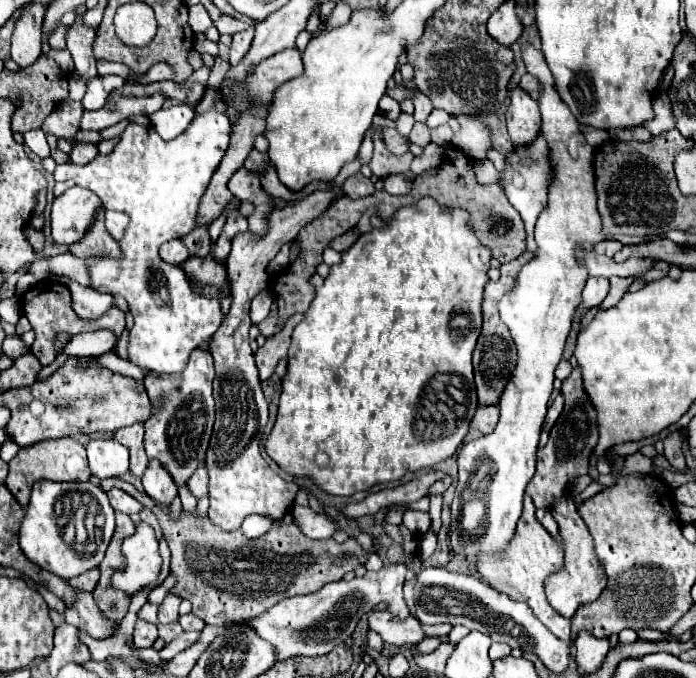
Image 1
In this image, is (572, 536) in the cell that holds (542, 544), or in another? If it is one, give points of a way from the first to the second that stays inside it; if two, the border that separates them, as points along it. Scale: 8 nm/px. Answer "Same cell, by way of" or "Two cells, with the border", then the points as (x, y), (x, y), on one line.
Two cells, with the border (561, 541), (564, 550), (564, 564), (560, 571), (556, 571), (556, 574), (547, 578), (545, 592), (549, 604), (561, 616), (571, 619)

